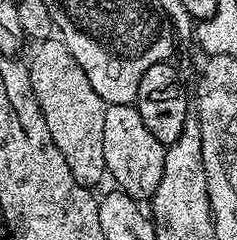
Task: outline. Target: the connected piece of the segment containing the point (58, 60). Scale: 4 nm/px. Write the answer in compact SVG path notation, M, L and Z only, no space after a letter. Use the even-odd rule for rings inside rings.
M60 39L42 41L34 49L37 50L33 53L33 61L28 62L31 87L43 111L47 131L51 131L55 147L59 147L63 159L67 159L67 167L71 167L71 175L75 175L78 183L97 187L107 174L103 159L105 101L99 99L95 87L91 87L87 75L83 75L83 67L75 63L75 55L67 51Z

